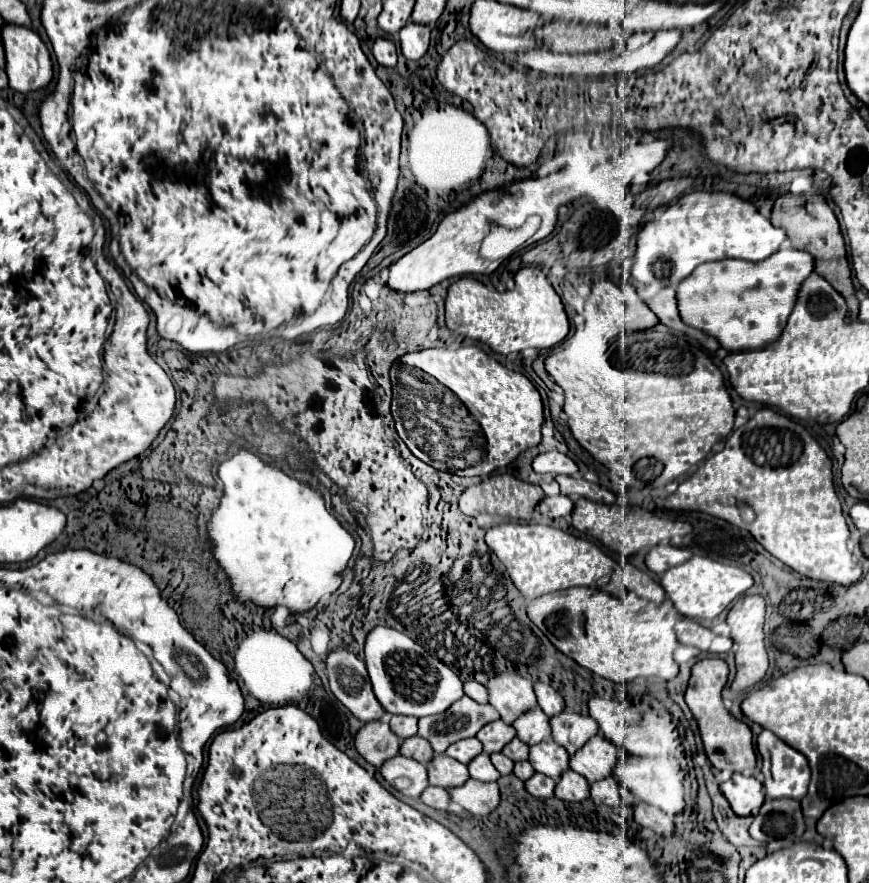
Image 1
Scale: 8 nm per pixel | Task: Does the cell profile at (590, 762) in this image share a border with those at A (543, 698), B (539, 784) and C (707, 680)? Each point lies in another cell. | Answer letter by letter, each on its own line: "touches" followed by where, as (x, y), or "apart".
A: apart
B: apart
C: apart

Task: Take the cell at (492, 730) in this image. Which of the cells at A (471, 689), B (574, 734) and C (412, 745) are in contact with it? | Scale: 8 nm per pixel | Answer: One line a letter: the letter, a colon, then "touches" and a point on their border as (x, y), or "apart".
A: apart
B: apart
C: apart

